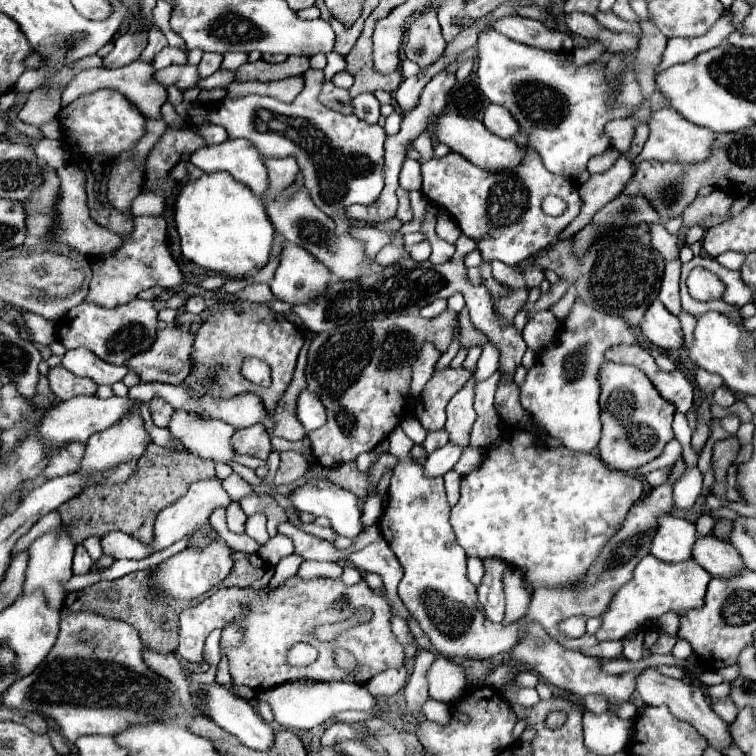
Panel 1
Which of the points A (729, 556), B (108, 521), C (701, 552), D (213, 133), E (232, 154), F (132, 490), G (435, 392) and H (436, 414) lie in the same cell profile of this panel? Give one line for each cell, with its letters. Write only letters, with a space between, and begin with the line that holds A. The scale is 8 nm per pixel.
A C
B F
D
E
G H

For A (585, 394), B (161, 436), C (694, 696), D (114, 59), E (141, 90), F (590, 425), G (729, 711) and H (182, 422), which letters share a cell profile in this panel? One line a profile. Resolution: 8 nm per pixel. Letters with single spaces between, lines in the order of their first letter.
A F
B
C
D
E
G
H

